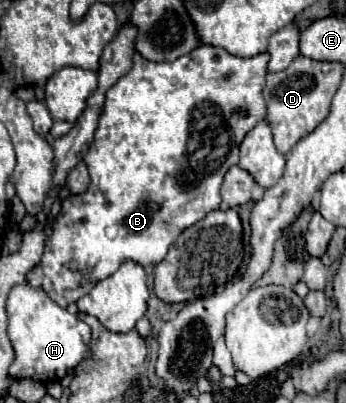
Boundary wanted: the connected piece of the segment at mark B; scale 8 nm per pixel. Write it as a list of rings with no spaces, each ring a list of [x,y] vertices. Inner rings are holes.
[[[199,45],[175,61],[161,63],[147,61],[135,53],[133,67],[105,93],[95,139],[83,159],[91,175],[91,185],[85,193],[71,195],[61,203],[61,213],[53,223],[53,235],[45,241],[45,253],[39,265],[27,273],[27,281],[35,287],[43,287],[53,301],[67,307],[85,295],[95,281],[113,275],[125,259],[137,261],[143,267],[163,261],[183,229],[195,225],[209,211],[219,209],[219,189],[227,169],[239,161],[243,137],[265,119],[261,89],[265,85],[267,63],[269,53],[241,59],[213,45]],[[197,119],[221,119],[221,135],[215,137],[215,143],[209,149],[209,165],[205,165],[203,171],[189,165],[189,139]]]

